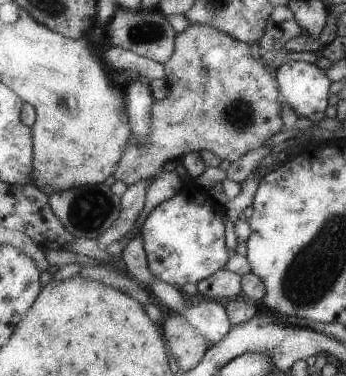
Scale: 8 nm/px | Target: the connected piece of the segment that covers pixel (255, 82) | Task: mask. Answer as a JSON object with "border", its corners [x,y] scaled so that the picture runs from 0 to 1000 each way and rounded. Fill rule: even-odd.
{"border":[[[552,64],[512,90],[503,149],[474,170],[491,221],[480,261],[439,282],[439,356],[422,378],[376,351],[370,388],[327,471],[364,492],[399,489],[468,455],[488,426],[526,426],[549,404],[607,399],[662,434],[763,388],[815,346],[812,229],[792,191],[728,149],[728,128],[616,69]]]}

